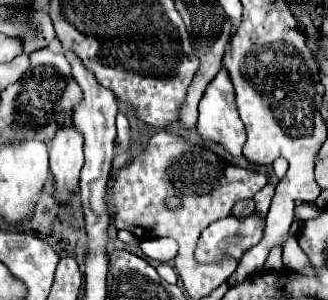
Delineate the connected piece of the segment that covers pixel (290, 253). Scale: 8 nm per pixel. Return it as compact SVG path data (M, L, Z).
M291 231L287 233L287 241L283 245L283 267L291 269L291 271L303 271L307 269L307 255L301 251L297 239L291 235Z

